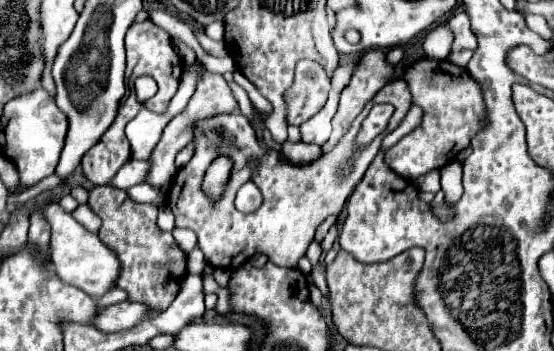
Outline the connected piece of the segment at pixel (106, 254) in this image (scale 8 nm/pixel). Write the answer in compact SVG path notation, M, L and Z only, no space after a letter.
M58 202L48 204L44 208L44 216L52 226L50 256L60 280L88 292L94 300L102 298L108 290L114 290L116 280L120 276L120 260L116 258L116 252L110 252L108 246L98 238L98 234L88 232Z

